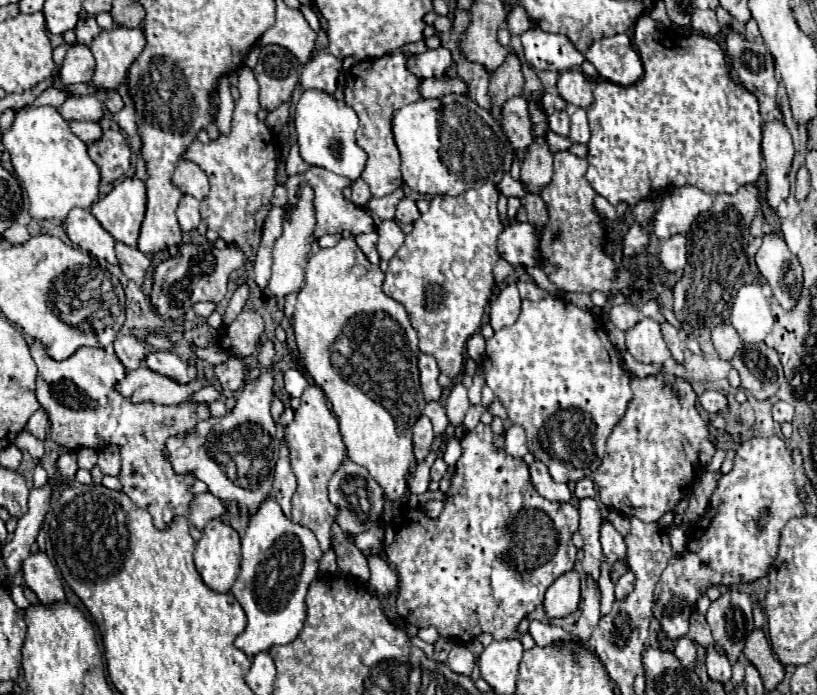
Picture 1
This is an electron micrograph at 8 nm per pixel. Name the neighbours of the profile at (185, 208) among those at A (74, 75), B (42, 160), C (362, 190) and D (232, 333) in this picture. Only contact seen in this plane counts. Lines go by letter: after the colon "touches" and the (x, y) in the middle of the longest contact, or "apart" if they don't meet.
A: apart
B: apart
C: apart
D: apart

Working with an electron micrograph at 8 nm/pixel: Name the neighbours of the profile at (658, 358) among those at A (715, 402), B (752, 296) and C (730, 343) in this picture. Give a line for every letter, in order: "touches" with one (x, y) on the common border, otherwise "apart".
A: apart
B: apart
C: apart

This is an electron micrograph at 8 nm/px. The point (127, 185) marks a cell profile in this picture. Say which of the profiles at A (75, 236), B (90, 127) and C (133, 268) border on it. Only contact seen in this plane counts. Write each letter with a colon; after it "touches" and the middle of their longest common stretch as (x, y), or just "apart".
A: touches (103, 226)
B: apart
C: touches (126, 244)

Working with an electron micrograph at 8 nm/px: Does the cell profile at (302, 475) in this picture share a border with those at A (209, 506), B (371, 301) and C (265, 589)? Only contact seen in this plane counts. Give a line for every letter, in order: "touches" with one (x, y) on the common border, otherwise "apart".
A: apart
B: touches (339, 431)
C: touches (311, 530)

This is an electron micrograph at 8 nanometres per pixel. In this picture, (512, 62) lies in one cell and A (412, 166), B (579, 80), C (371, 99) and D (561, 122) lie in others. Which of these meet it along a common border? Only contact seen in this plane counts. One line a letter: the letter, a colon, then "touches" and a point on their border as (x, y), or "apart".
A: touches (494, 116)
B: apart
C: apart
D: apart

